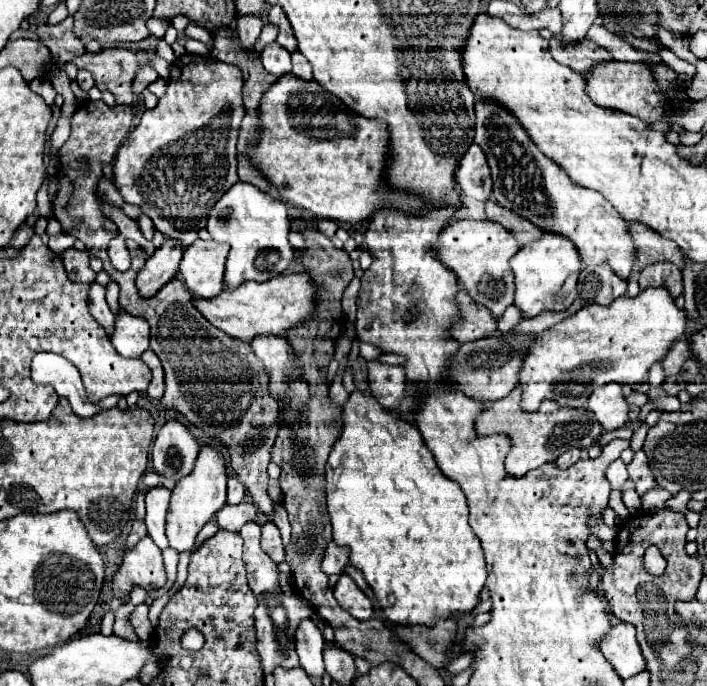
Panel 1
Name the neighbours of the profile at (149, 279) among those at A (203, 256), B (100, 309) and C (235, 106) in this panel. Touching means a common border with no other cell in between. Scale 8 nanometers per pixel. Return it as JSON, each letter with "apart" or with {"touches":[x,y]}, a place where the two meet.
{"A":{"touches":[179,263]},"B":"apart","C":{"touches":[177,242]}}

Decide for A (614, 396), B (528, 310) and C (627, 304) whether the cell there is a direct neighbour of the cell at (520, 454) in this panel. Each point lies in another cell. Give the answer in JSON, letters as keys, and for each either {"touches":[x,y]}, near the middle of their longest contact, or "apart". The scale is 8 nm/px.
{"A":{"touches":[596,417]},"B":"apart","C":{"touches":[539,405]}}

